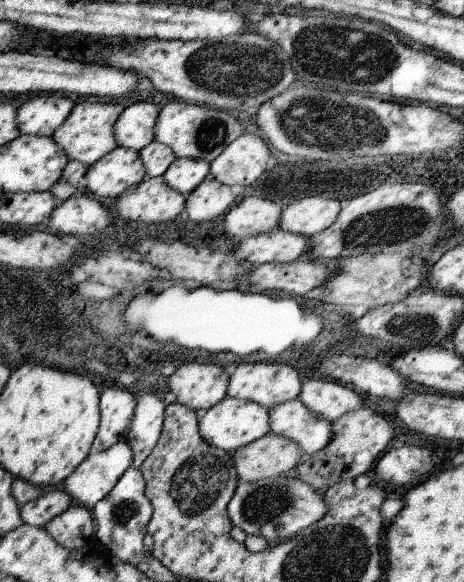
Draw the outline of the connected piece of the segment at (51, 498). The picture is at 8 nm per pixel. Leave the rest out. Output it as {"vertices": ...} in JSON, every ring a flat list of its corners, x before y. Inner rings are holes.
{"vertices":[[52,488,52,490,46,490,40,498,20,506,20,518,28,526,44,528,52,518,66,512,72,504,74,502,64,492,64,488]]}

